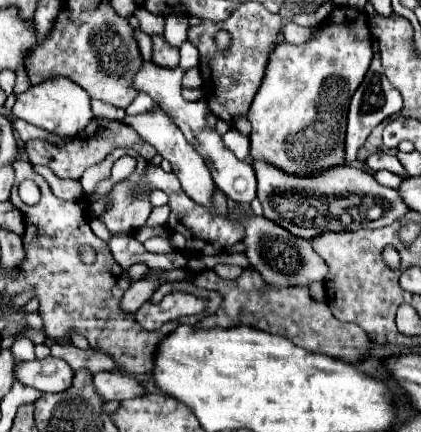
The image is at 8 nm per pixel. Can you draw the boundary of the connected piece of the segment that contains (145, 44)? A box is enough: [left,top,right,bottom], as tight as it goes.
[135,28,151,62]

